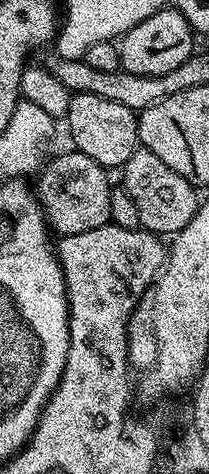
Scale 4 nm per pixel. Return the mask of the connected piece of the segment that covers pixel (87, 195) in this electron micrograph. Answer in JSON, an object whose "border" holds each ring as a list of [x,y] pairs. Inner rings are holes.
{"border":[[[76,151],[63,153],[42,166],[37,196],[47,224],[56,234],[68,237],[81,235],[81,231],[93,231],[111,220],[109,203],[113,182],[107,178],[108,170],[89,156]]]}

